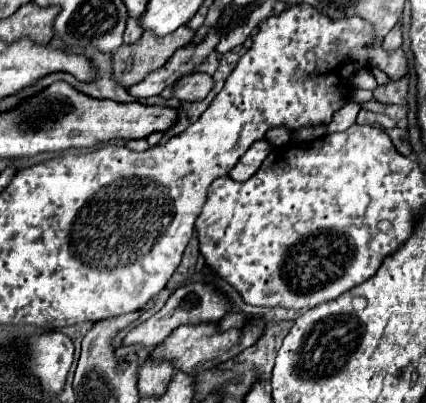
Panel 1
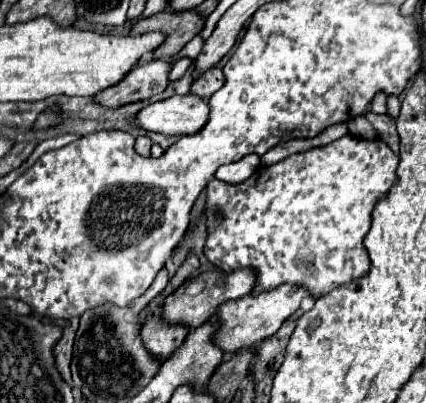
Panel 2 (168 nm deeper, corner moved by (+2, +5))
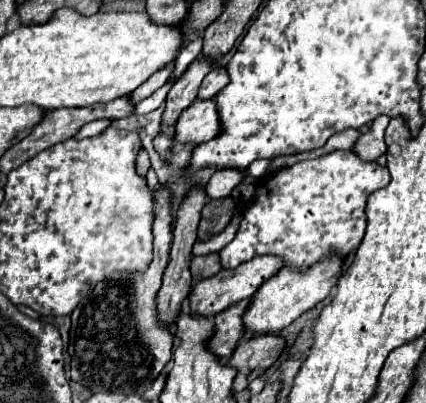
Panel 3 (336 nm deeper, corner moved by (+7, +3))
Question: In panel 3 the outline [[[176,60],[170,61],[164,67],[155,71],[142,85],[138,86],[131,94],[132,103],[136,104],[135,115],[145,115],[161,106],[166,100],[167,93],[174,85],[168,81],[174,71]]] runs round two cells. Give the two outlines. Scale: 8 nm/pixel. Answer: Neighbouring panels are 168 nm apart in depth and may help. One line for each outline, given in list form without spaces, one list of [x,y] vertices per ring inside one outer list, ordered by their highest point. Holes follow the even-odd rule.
[[[176,60],[170,61],[170,63],[158,69],[158,71],[155,71],[142,85],[138,86],[131,94],[132,103],[140,103],[140,101],[143,101],[143,99],[146,99],[146,97],[162,87],[164,83],[167,83],[170,75],[172,75],[172,71],[174,71],[174,63],[176,63]]]
[[[174,81],[164,83],[164,85],[157,89],[157,91],[154,91],[152,95],[136,104],[135,115],[145,115],[145,113],[150,113],[160,107],[161,104],[165,102],[167,93],[170,91],[170,88],[172,88],[174,83]]]

